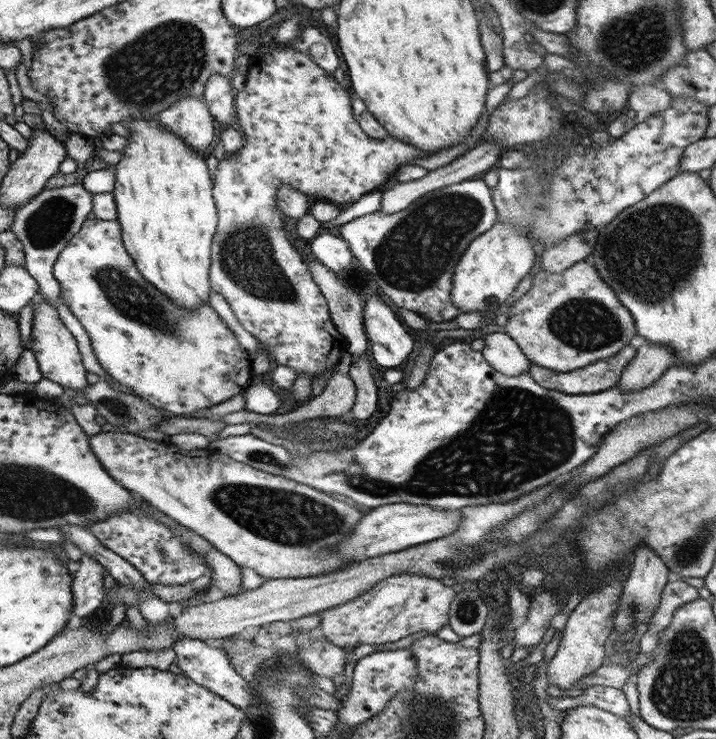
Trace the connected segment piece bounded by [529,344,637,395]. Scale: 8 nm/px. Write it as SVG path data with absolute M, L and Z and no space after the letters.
M628 344L614 356L570 372L554 372L534 364L529 372L544 389L556 389L564 394L594 394L617 386L622 371L636 356L636 351Z

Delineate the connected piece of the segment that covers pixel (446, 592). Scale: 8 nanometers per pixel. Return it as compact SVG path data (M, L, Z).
M396 574L380 580L353 600L322 611L317 632L340 648L384 645L422 631L436 635L450 622L449 607L455 592L424 574Z

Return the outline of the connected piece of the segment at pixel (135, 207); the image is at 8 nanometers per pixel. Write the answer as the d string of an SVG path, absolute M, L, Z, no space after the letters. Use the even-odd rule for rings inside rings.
M126 121L123 125L127 126L128 129L131 129L132 134L130 134L129 137L126 137L128 144L126 144L127 148L124 148L124 151L121 152L123 155L122 160L114 166L114 178L116 179L116 184L114 184L114 190L111 192L116 201L117 222L122 227L123 244L127 248L128 254L135 260L136 267L139 268L140 274L142 274L144 278L148 278L148 282L154 284L154 286L156 286L164 296L168 296L176 306L186 308L186 310L196 310L196 308L200 306L200 302L208 304L208 300L210 300L210 292L212 291L210 279L211 247L216 235L217 223L219 220L217 218L217 208L214 206L214 198L212 198L212 179L208 172L208 166L206 166L206 162L202 160L202 156L194 150L191 150L191 147L187 146L188 142L184 142L180 136L176 136L169 131L166 131L156 121Z

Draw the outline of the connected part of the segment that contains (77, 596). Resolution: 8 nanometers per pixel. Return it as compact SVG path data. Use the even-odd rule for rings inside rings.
M83 554L75 572L71 592L74 595L72 614L84 618L98 610L105 599L104 568L100 562Z

